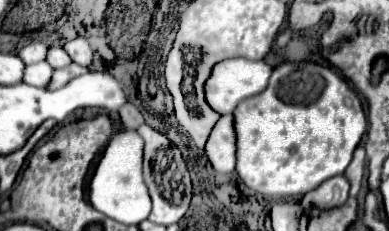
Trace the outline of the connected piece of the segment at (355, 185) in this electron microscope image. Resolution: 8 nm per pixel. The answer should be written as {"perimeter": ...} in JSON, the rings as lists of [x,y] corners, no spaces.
{"perimeter":[[[360,145],[356,151],[354,151],[354,159],[352,163],[348,165],[344,177],[350,181],[349,195],[356,197],[361,189],[362,182],[365,176],[366,169],[366,149]]]}

